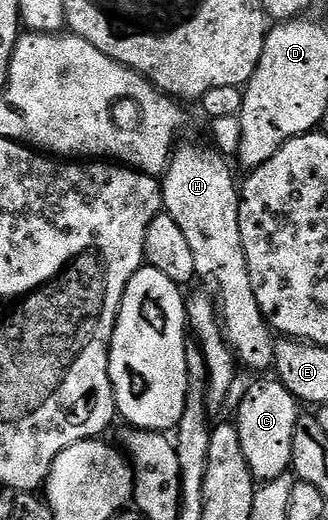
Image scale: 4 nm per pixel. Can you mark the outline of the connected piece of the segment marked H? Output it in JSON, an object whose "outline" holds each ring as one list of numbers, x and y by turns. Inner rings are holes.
{"outline":[[182,146,172,153,167,169,161,175,163,210,181,227,197,263,196,275,212,286,223,337,236,359,251,370,270,371,275,365,277,338,257,304,257,296,253,296,253,280,249,280,249,264,241,244,237,178,235,182,227,167,230,166,228,159,218,150]]}

